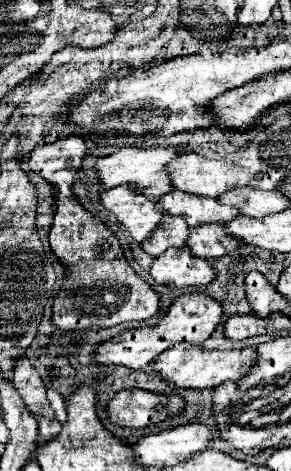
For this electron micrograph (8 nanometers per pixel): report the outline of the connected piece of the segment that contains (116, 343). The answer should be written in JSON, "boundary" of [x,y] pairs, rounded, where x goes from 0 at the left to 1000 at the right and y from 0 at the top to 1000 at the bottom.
{"boundary":[[[660,620],[660,624],[612,628],[591,641],[577,667],[564,671],[564,679],[550,688],[488,692],[488,696],[467,696],[467,701],[433,701],[433,705],[412,705],[392,718],[351,726],[330,743],[330,764],[337,764],[337,773],[419,773],[419,777],[474,786],[605,726],[632,722],[632,726],[653,726],[653,730],[674,730],[674,735],[694,730],[742,701],[742,692],[763,679],[763,667],[770,667],[763,645],[742,641],[735,633],[722,633],[715,624]]]}

